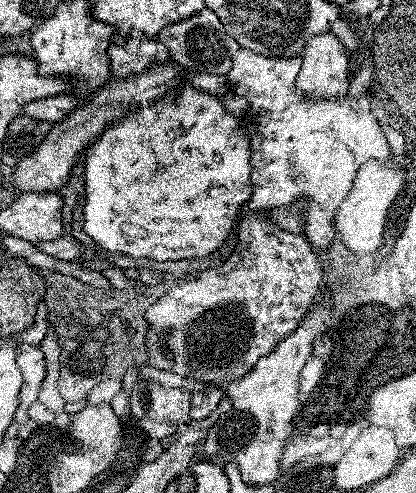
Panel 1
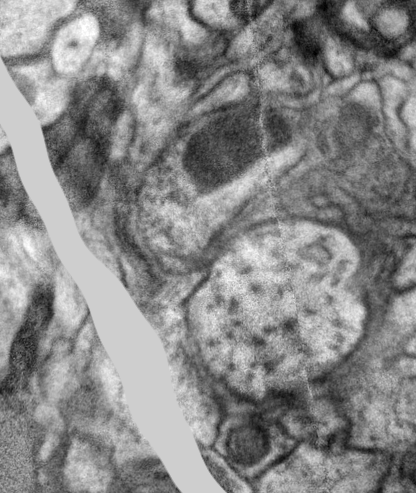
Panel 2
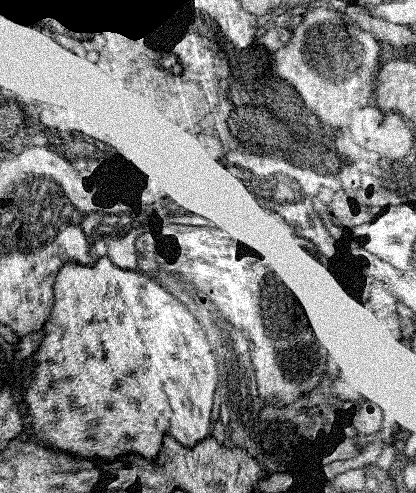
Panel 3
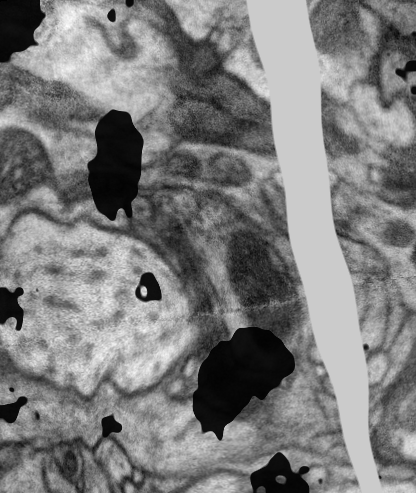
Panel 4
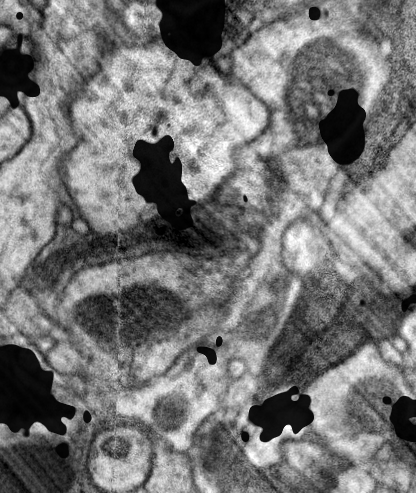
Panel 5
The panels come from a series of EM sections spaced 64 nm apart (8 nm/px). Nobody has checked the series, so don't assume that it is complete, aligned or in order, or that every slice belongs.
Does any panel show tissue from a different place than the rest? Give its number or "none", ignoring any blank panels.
none

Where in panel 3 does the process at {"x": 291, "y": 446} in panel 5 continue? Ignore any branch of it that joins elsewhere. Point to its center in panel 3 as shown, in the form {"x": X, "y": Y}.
{"x": 401, "y": 84}

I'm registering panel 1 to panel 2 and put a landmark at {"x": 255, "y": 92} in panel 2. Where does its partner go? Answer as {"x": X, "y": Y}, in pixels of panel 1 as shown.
{"x": 184, "y": 392}

